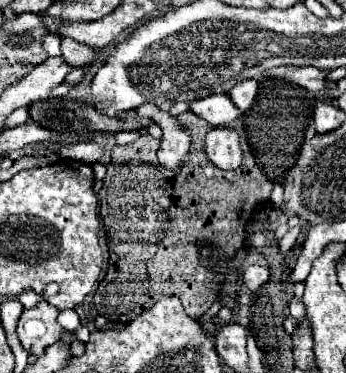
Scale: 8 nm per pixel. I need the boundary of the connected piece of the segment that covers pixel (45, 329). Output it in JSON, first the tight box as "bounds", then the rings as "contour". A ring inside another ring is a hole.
{"bounds":[16,299,64,357],"contour":[[[40,299],[36,307],[22,311],[22,315],[18,319],[16,335],[28,353],[42,357],[46,347],[50,347],[52,343],[56,343],[60,339],[64,329],[56,321],[58,313],[60,313],[60,309],[52,307],[44,299]]]}

